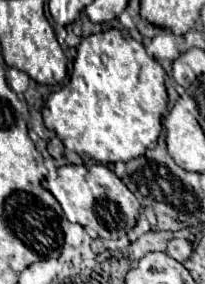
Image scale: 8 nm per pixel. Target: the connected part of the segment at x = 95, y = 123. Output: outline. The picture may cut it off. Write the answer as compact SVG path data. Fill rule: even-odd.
M110 29L98 35L90 35L82 39L78 45L78 57L74 61L74 71L70 75L70 83L64 85L60 91L52 93L44 107L44 123L50 131L62 139L64 147L76 151L80 157L92 159L96 163L108 165L118 161L130 161L156 143L162 131L162 117L168 113L168 97L164 87L164 69L162 65L152 59L144 45L132 39L126 31Z

